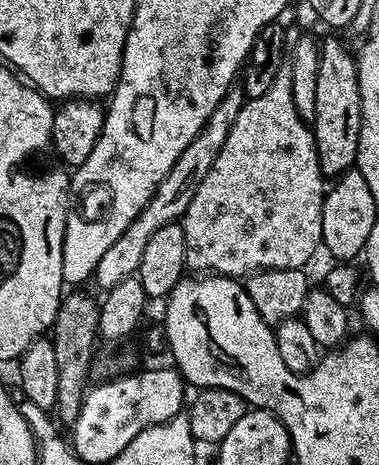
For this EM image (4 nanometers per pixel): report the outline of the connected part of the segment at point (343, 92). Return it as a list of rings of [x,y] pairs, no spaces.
[[[336,38],[320,42],[318,88],[316,89],[314,120],[310,123],[316,141],[318,164],[325,179],[335,180],[353,169],[358,156],[358,136],[362,124],[362,104],[358,92],[356,58]]]

